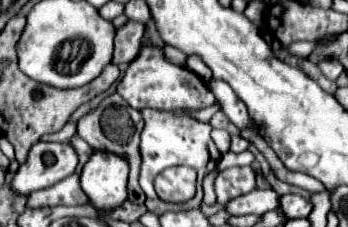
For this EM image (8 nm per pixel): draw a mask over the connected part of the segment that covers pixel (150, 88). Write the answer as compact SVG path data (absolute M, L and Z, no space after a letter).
M142 39L140 55L130 63L126 69L126 75L118 83L118 93L128 101L130 107L142 111L146 107L150 109L164 109L164 111L196 111L214 105L216 97L208 89L202 77L196 77L196 73L188 71L186 67L178 67L170 63L164 55L164 51L156 45L152 45L148 39Z

